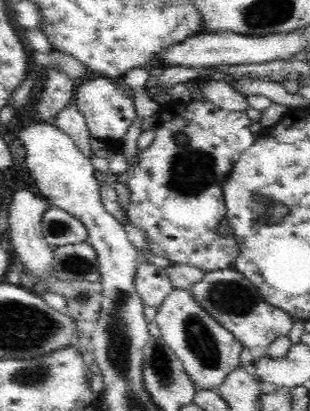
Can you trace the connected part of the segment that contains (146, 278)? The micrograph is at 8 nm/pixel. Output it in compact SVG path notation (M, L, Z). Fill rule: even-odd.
M140 264L136 269L135 289L146 306L160 309L175 288L165 269Z

